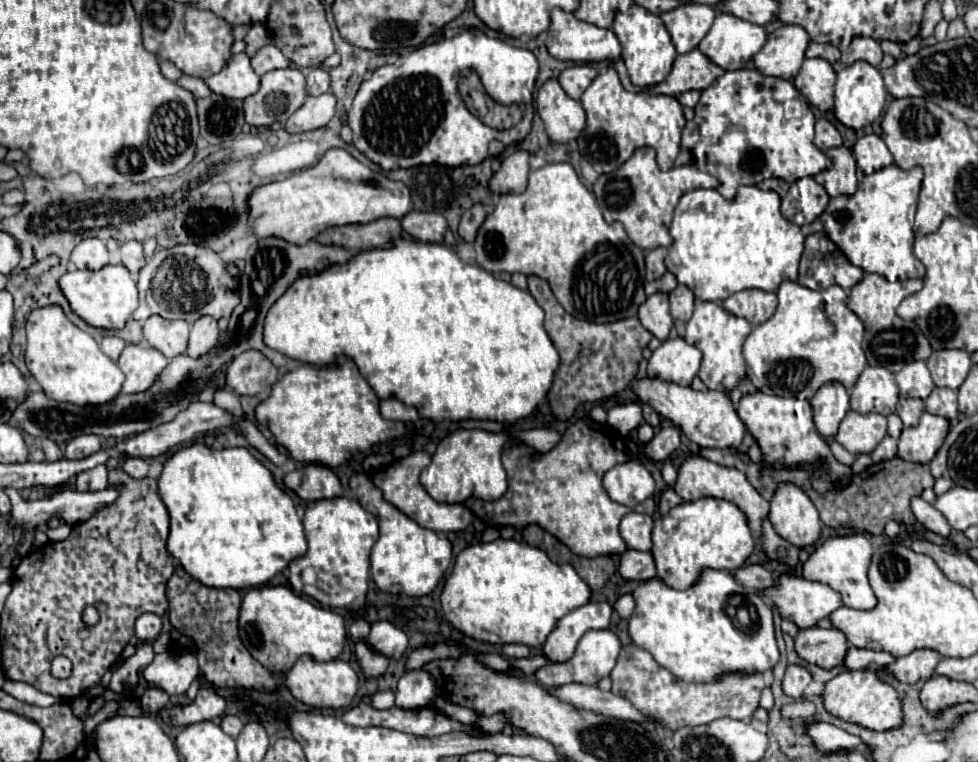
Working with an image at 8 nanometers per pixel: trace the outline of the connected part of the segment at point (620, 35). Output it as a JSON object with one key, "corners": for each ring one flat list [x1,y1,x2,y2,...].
{"corners":[[633,4,627,12,615,14,613,32,623,46,623,62,627,66,627,72,629,72,633,86,641,86,641,88,655,86,669,76,677,52,675,52,675,46,671,42,671,36,667,32,661,16,651,14,643,6]]}

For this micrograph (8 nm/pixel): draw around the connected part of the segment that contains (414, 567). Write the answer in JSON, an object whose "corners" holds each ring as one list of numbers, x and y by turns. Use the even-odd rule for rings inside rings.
{"corners":[[353,474,349,480,353,496,365,506,365,510,377,514,379,522,379,540,371,550,371,576,379,590,389,594,409,594,409,596,427,596,443,578,445,570,451,564,453,552,451,542,439,536,433,530,421,528,407,514,397,510,393,504,385,502,381,490,365,474]]}

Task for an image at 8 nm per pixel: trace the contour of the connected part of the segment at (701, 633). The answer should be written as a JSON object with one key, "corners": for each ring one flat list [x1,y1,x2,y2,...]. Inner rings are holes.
{"corners":[[707,568,701,572,701,576,691,588,681,592,665,586,661,578,651,578,649,582,641,582,635,588,633,598,635,598,635,610,629,618,631,640,637,646,649,650,649,654,659,666,665,666,671,674,675,674,685,682,713,682,727,672,739,672,739,674,767,672,779,660,771,608,763,602,763,598,757,592,745,590,725,570]]}

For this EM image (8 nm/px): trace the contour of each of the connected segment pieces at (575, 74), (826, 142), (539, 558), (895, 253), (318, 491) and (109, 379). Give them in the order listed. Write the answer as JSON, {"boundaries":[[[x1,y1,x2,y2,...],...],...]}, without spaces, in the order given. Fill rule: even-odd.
{"boundaries":[[[581,64,581,66,571,66,571,68,565,68,561,74,559,74,559,82,561,82,561,88,573,98,573,100,579,100,581,94,589,88,589,84,593,82,593,78,597,76,597,70,589,64]],[[819,118,817,124,815,124,815,140,813,140,813,144,821,152,827,152,833,146,841,146,843,140,841,140,841,134,837,132,837,128,829,120]],[[499,538,489,544,467,546,457,554,451,576,445,580,441,592,441,606,447,620,475,640,489,644,525,644,537,650,543,646,547,634,555,628,555,622,571,610,587,604,589,598,589,586,579,578,571,564,555,564,543,550,535,546]],[[895,164,873,172,871,176,863,176,855,194,831,198,821,214,827,236,845,252,849,262,865,272,881,274,889,282,923,278,925,266,913,256,913,218,921,180,921,168,903,170]],[[305,464,289,474,285,474,285,486,295,490,303,500,323,500,341,496,341,482,335,472,327,466]],[[61,306,35,308,27,318,27,350,25,362,29,372,41,384,45,394,57,402,103,404,121,392,125,374,121,368,101,352,93,336,79,330,61,310]]]}

